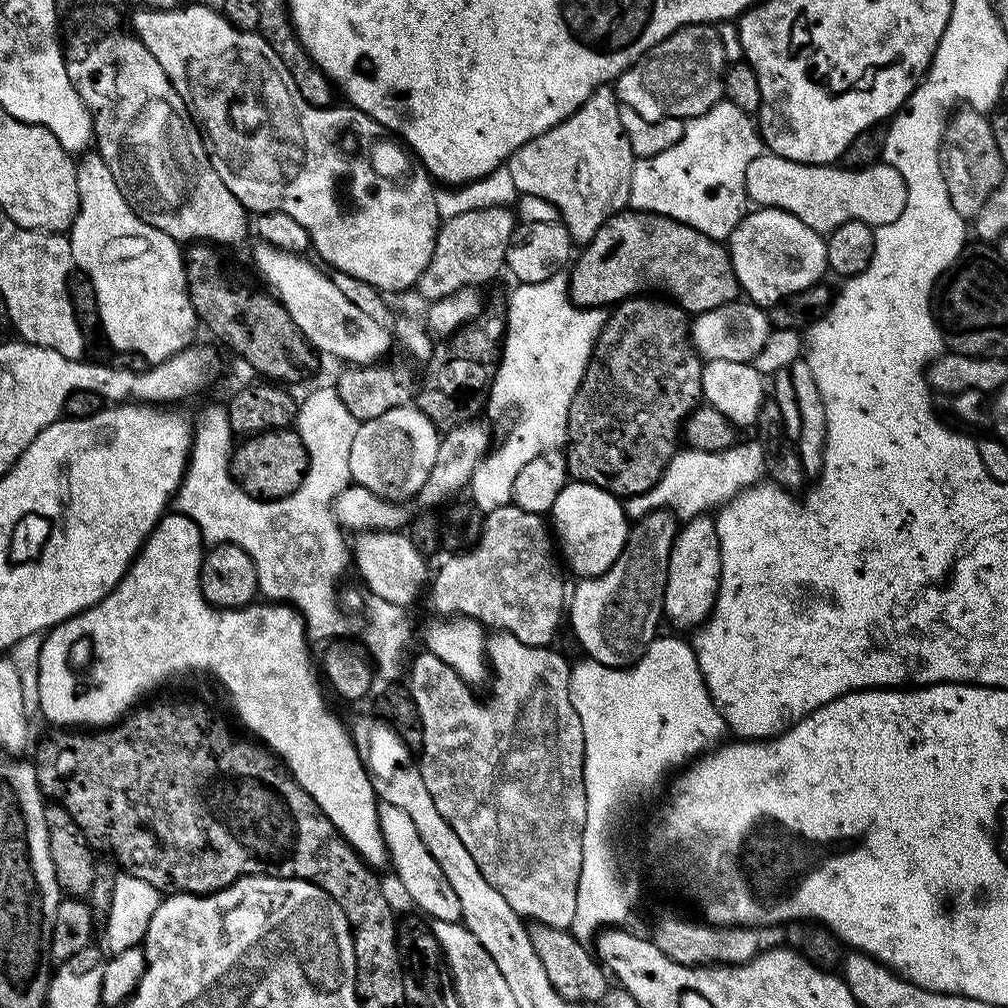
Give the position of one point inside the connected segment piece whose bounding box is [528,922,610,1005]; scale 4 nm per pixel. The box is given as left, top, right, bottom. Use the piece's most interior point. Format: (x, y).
(572, 970)

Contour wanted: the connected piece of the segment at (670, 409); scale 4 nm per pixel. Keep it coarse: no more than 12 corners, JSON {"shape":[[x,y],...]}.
{"shape":[[607,313],[568,411],[573,481],[635,498],[701,403],[690,316]]}

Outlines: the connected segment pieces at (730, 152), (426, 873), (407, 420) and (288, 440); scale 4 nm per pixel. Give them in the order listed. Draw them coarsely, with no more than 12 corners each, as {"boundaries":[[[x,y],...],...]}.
{"boundaries":[[[721,98],[633,163],[629,205],[727,241],[765,152]],[[406,810],[378,822],[405,894],[442,922],[462,906]],[[419,407],[363,421],[352,479],[411,501],[434,470],[437,425]],[[295,430],[257,432],[230,456],[257,500],[302,486],[308,445]]]}

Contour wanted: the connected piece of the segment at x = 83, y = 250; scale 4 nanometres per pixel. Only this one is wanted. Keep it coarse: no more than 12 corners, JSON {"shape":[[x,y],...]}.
{"shape":[[106,170],[67,233],[116,352],[193,343],[181,245]]}

